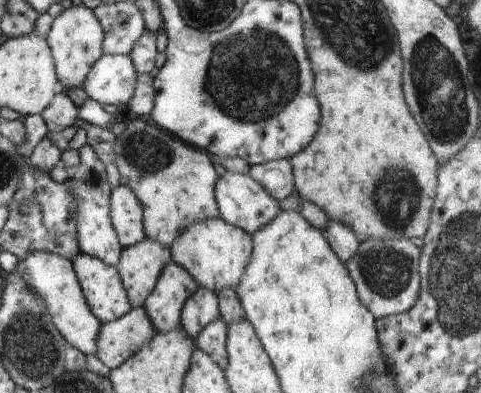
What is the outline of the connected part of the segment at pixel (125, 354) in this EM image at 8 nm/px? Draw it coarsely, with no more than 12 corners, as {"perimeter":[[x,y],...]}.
{"perimeter":[[144,307],[101,323],[97,357],[119,367],[157,335]]}

